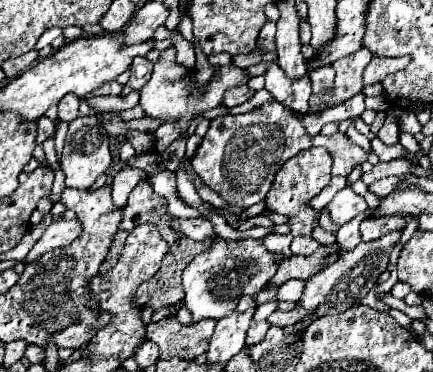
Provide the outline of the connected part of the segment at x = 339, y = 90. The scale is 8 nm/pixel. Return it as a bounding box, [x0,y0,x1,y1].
[325,47,373,107]

